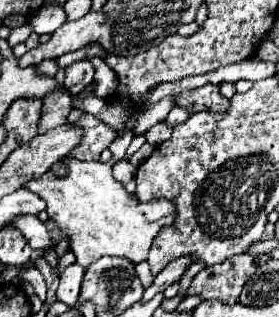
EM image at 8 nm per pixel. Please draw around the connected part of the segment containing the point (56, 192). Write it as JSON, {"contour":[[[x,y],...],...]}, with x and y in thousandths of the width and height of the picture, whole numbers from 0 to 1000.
{"contour":[[[444,413],[394,454],[401,498],[391,514],[290,514],[276,502],[226,502],[233,552],[211,552],[183,527],[147,558],[104,565],[90,577],[90,596],[168,634],[176,685],[197,697],[226,748],[247,754],[247,779],[269,792],[276,830],[290,842],[319,842],[369,804],[455,811],[462,823],[498,830],[505,817],[527,817],[541,760],[570,722],[627,697],[627,653],[606,634],[484,634],[462,621],[448,590],[405,565],[398,521],[444,502],[477,432],[473,413]]]}

